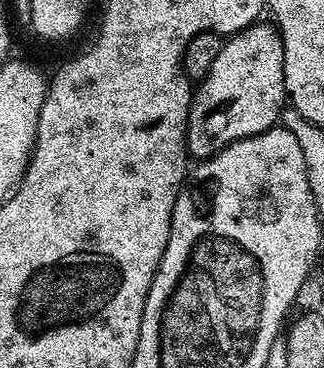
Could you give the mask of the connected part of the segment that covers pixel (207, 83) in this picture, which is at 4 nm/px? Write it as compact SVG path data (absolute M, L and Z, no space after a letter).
M256 23L240 33L230 34L221 47L221 55L209 67L209 75L198 82L191 98L191 110L187 116L187 151L192 158L208 159L220 153L232 141L240 141L261 131L274 129L280 124L280 114L287 101L285 87L285 51L283 37L274 24Z

